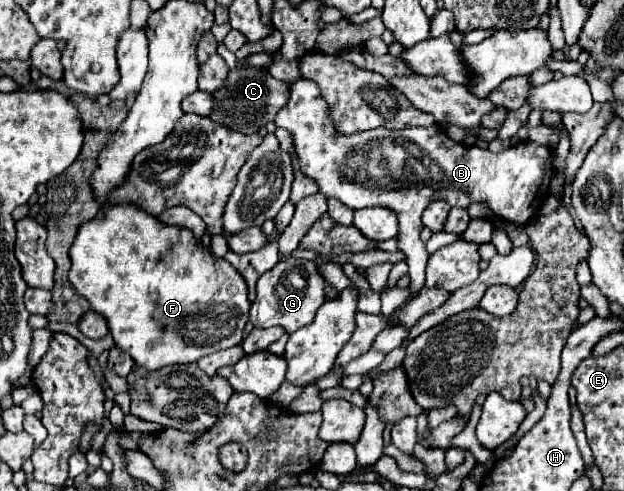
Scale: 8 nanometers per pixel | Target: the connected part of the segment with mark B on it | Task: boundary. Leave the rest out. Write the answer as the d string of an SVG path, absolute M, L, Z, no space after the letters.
M299 78L291 84L289 100L277 114L275 124L293 134L299 168L305 176L317 182L321 194L327 198L339 198L353 210L383 206L397 214L397 246L409 258L409 298L415 298L425 282L425 264L429 254L417 232L421 232L421 214L433 200L445 200L449 206L461 208L469 208L473 202L485 202L495 216L519 226L527 224L545 202L545 190L549 190L553 178L553 152L545 144L525 140L499 154L493 154L479 146L463 146L453 142L443 130L437 132L437 126L431 126L427 130L431 134L429 144L423 142L423 136L417 138L421 152L427 152L423 154L427 158L425 178L415 178L415 170L405 168L403 174L411 172L413 180L391 182L391 172L381 166L381 144L385 142L385 134L389 134L389 130L377 128L359 134L341 134L335 130L327 110L329 104L319 94L317 84L313 80Z

